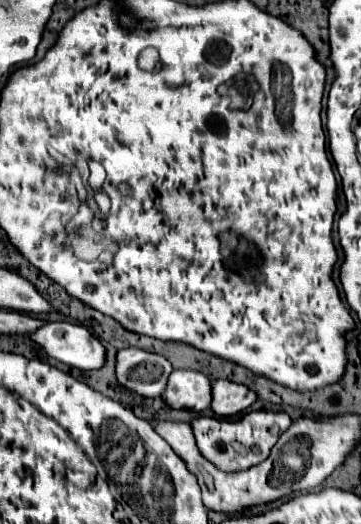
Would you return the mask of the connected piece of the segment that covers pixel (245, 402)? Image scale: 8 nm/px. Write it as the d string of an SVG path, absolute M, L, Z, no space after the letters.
M219 379L213 383L211 409L221 417L233 417L243 413L257 401L255 391L243 383L231 383L229 379Z

